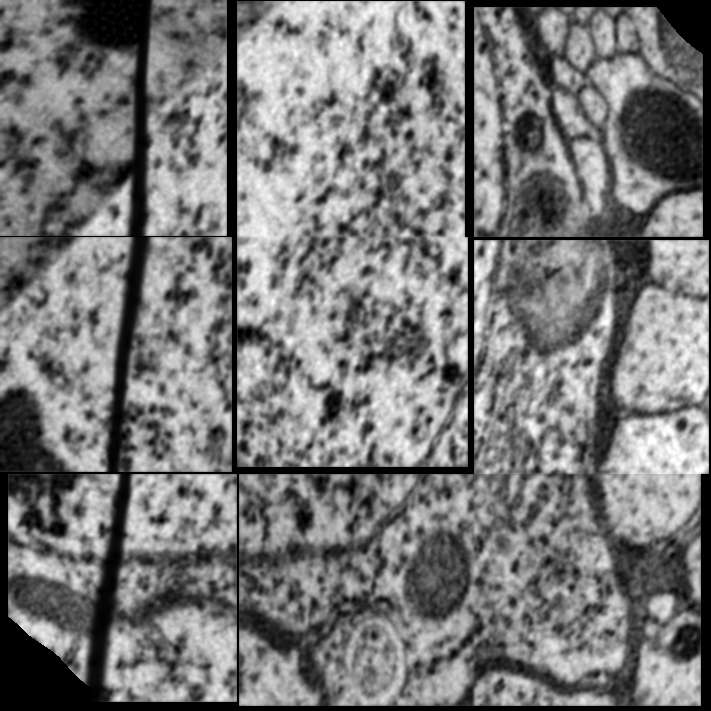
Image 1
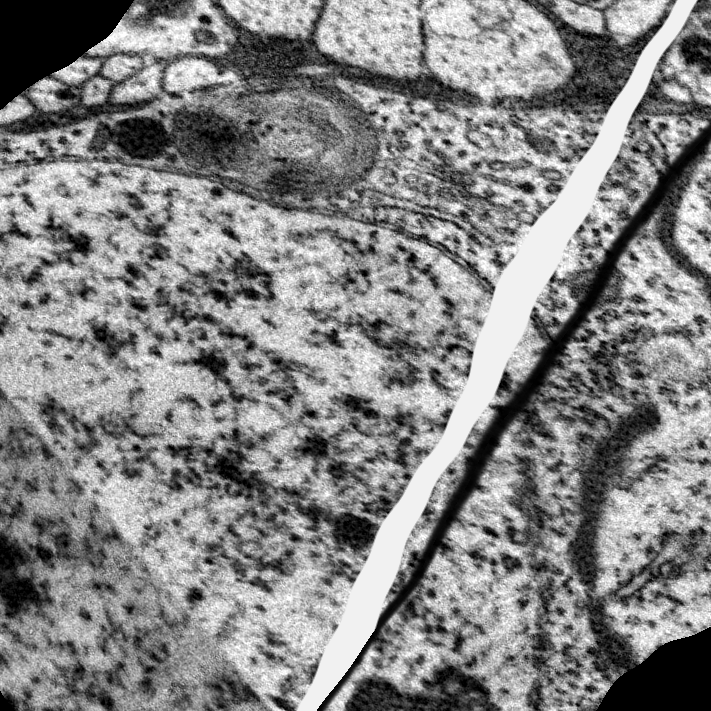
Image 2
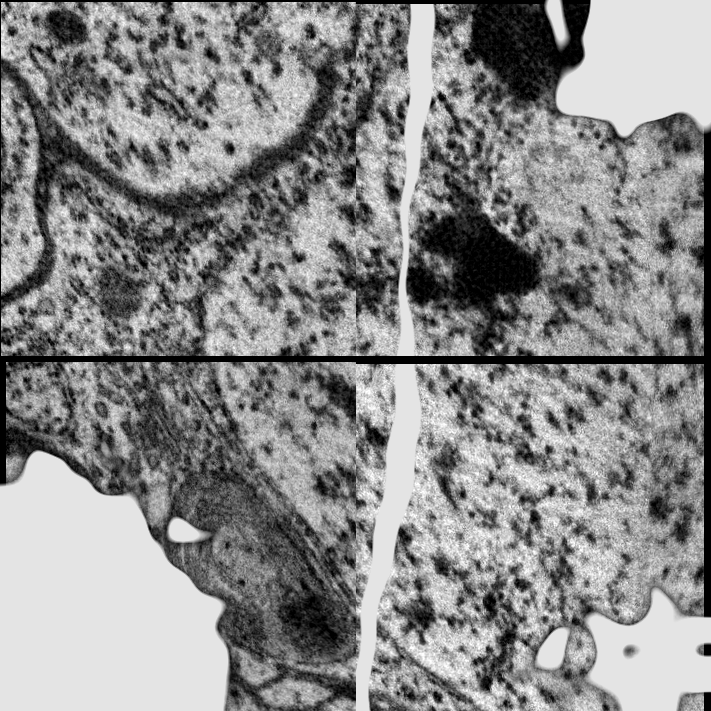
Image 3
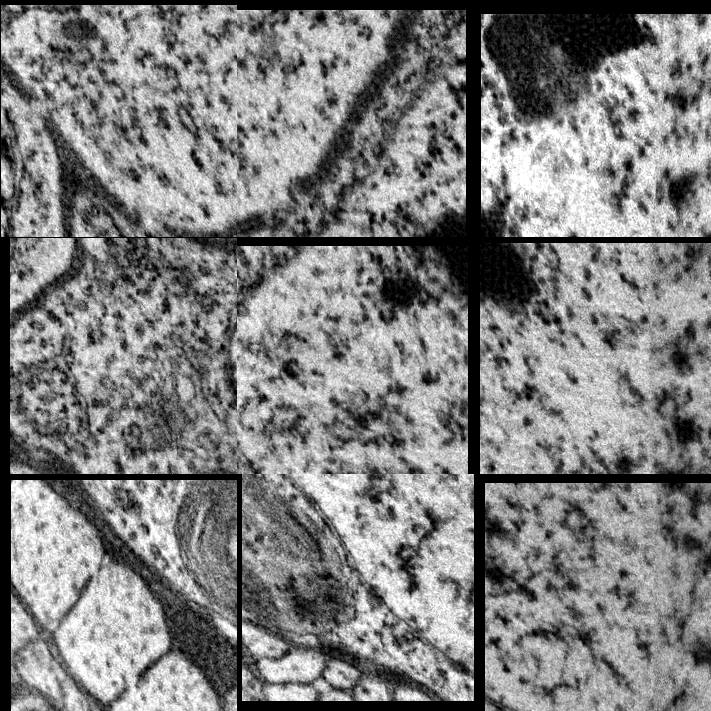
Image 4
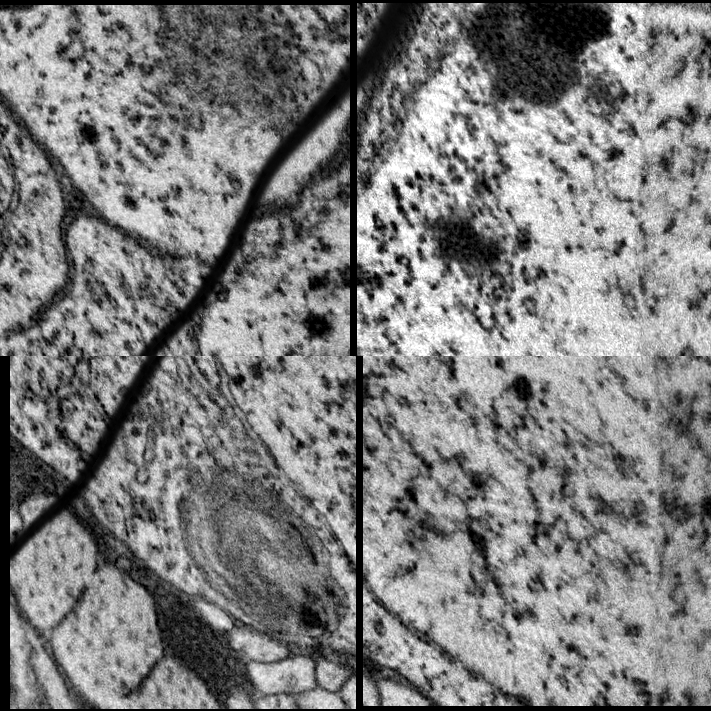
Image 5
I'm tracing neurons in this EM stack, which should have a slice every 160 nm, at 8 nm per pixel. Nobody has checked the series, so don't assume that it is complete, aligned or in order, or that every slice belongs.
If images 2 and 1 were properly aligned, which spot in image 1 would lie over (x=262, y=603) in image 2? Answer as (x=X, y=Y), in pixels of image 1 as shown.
(x=111, y=296)

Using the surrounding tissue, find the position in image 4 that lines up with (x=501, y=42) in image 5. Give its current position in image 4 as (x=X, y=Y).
(x=532, y=60)

